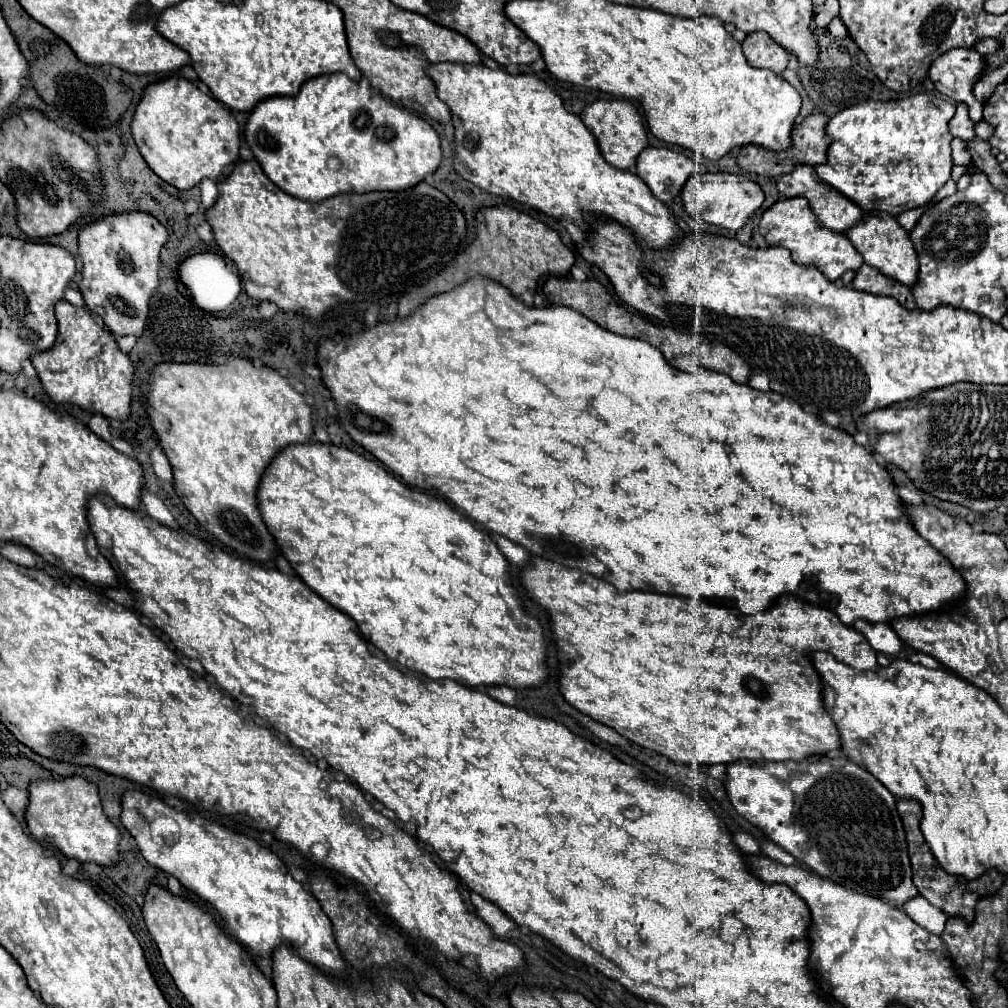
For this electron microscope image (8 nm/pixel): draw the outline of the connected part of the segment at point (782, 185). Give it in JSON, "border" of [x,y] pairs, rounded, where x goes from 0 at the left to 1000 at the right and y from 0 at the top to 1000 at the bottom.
{"border":[[[795,163],[795,167],[789,167],[787,171],[783,171],[783,175],[775,175],[775,179],[771,179],[771,187],[773,187],[773,192],[779,196],[787,196],[787,194],[801,196],[811,218],[828,230],[838,230],[840,226],[850,222],[856,214],[856,210],[854,210],[854,206],[850,206],[850,202],[846,202],[840,194],[834,194],[834,190],[830,190],[828,187],[822,187],[822,183],[818,187],[818,183],[811,175],[811,171],[809,169],[805,171],[805,167],[799,163]]]}

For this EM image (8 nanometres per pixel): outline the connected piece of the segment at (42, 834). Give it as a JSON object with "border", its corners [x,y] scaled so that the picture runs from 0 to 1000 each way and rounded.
{"border":[[[84,772],[39,774],[29,780],[29,802],[25,806],[29,825],[39,833],[59,841],[59,845],[76,855],[94,855],[112,859],[118,855],[118,823],[102,806],[98,784]]]}

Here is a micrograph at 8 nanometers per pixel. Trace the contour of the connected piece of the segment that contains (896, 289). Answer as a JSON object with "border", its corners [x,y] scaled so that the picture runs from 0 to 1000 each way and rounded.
{"border":[[[856,262],[850,268],[848,278],[844,280],[844,284],[848,288],[856,288],[856,290],[864,290],[864,292],[872,292],[872,294],[886,294],[888,298],[894,300],[894,304],[898,304],[900,308],[908,306],[906,294],[904,294],[904,286],[898,282],[892,282],[890,278],[878,274],[874,268]]]}

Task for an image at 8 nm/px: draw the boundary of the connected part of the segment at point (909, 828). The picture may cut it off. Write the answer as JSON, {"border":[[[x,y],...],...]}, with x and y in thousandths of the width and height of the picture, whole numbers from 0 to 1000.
{"border":[[[892,794],[890,796],[890,804],[892,804],[892,810],[896,813],[896,819],[898,819],[898,825],[900,825],[900,837],[902,837],[902,851],[904,851],[904,859],[906,859],[906,877],[910,879],[912,887],[922,893],[926,899],[934,901],[934,905],[938,905],[941,911],[945,909],[951,909],[955,911],[959,917],[965,915],[965,909],[967,909],[967,899],[969,899],[969,893],[973,893],[973,889],[985,889],[985,885],[989,885],[989,881],[997,875],[995,869],[989,865],[989,863],[981,863],[979,867],[975,867],[971,873],[967,875],[957,875],[953,871],[943,871],[936,865],[936,861],[930,857],[930,853],[926,851],[922,839],[918,837],[916,833],[916,827],[914,827],[914,800],[908,796],[908,794]]]}

